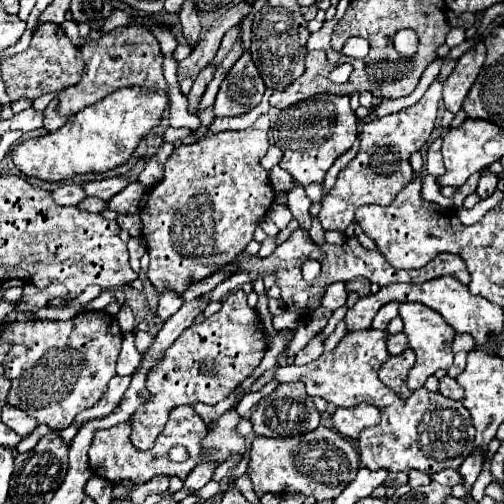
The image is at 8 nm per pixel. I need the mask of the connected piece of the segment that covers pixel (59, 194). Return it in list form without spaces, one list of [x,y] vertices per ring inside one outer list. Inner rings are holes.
[[[65,183],[57,189],[51,191],[51,197],[55,203],[59,205],[73,205],[73,203],[79,203],[81,199],[85,199],[85,193],[81,193],[81,187],[75,185],[75,183]]]

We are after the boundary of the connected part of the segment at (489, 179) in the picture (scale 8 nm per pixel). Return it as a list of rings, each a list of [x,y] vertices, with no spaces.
[[[483,169],[481,171],[481,179],[479,179],[479,187],[477,187],[477,195],[481,197],[481,199],[485,199],[485,197],[489,197],[495,189],[497,189],[497,175],[495,173],[489,173],[487,169]]]

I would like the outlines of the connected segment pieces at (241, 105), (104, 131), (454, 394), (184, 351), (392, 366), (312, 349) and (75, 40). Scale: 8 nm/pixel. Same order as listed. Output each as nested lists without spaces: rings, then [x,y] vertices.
[[[245,51],[235,65],[225,75],[221,89],[215,99],[215,115],[217,117],[235,117],[251,111],[259,105],[265,93],[265,83],[251,59],[251,53]]]
[[[141,87],[117,89],[97,105],[85,107],[61,129],[19,143],[11,153],[13,163],[23,175],[43,181],[65,181],[79,173],[105,173],[115,169],[131,157],[141,137],[161,123],[167,101],[165,91],[147,93]]]
[[[445,375],[445,377],[439,381],[439,393],[445,395],[445,397],[451,397],[451,399],[463,399],[463,389],[461,389],[461,385],[459,385],[453,377],[449,377],[449,375]]]
[[[241,289],[229,293],[215,315],[207,317],[199,325],[185,329],[147,373],[145,385],[151,391],[151,401],[141,405],[141,409],[137,409],[133,415],[133,445],[137,445],[137,449],[151,449],[167,423],[169,409],[177,405],[193,405],[197,401],[213,406],[227,398],[261,363],[265,353],[263,337],[263,323],[255,309],[247,305],[247,295]]]
[[[405,349],[405,353],[389,357],[379,369],[379,379],[403,399],[407,399],[411,393],[409,387],[405,385],[405,379],[407,379],[409,369],[413,367],[413,361],[415,361],[413,349]]]
[[[317,335],[317,337],[313,337],[313,339],[295,355],[295,363],[297,363],[297,365],[309,363],[309,361],[317,359],[321,353],[323,353],[323,339],[321,339],[321,335]]]
[[[65,20],[62,24],[61,27],[63,27],[63,30],[65,31],[65,34],[67,37],[69,37],[70,41],[77,47],[82,46],[82,37],[79,34],[78,30],[78,24],[71,20]]]

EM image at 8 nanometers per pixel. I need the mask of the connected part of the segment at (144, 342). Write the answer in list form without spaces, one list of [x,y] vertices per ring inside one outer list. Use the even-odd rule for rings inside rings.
[[[135,331],[135,347],[141,353],[141,357],[147,355],[147,349],[151,347],[151,343],[153,343],[153,335],[151,333],[147,333],[147,331]]]

